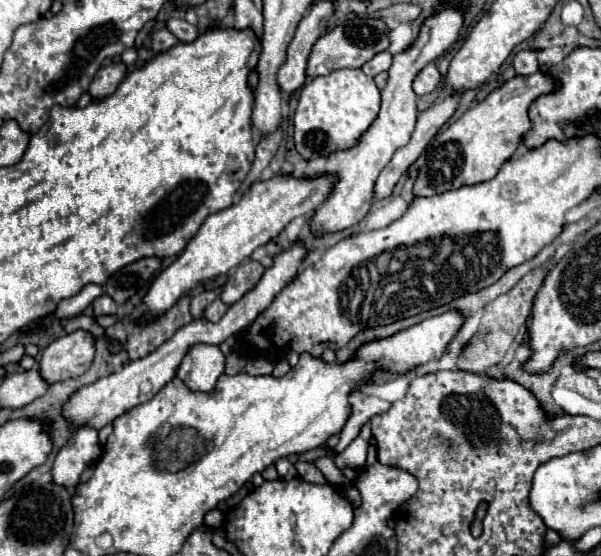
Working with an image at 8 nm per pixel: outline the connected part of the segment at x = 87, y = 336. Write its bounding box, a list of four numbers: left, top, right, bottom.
[39,329,95,383]

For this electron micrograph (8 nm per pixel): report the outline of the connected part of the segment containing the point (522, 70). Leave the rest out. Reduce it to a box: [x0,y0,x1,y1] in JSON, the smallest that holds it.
[513,49,539,75]

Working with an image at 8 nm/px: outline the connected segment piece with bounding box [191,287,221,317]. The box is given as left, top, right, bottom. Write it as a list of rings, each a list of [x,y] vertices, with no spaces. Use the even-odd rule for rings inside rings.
[[[221,287],[219,289],[211,289],[211,291],[203,291],[203,293],[195,295],[195,297],[191,297],[191,313],[193,313],[193,317],[201,317],[203,309],[211,301],[215,301],[219,297],[219,293],[221,293]]]

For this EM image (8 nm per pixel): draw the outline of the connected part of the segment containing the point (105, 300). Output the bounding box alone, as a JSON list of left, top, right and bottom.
[93,293,117,317]

